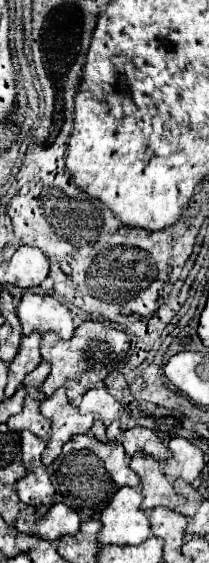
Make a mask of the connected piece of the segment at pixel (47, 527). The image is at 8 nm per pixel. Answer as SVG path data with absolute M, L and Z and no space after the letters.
M64 502L54 504L42 518L36 518L36 508L24 506L16 520L16 530L44 540L58 540L60 536L76 534L78 528L80 516Z

